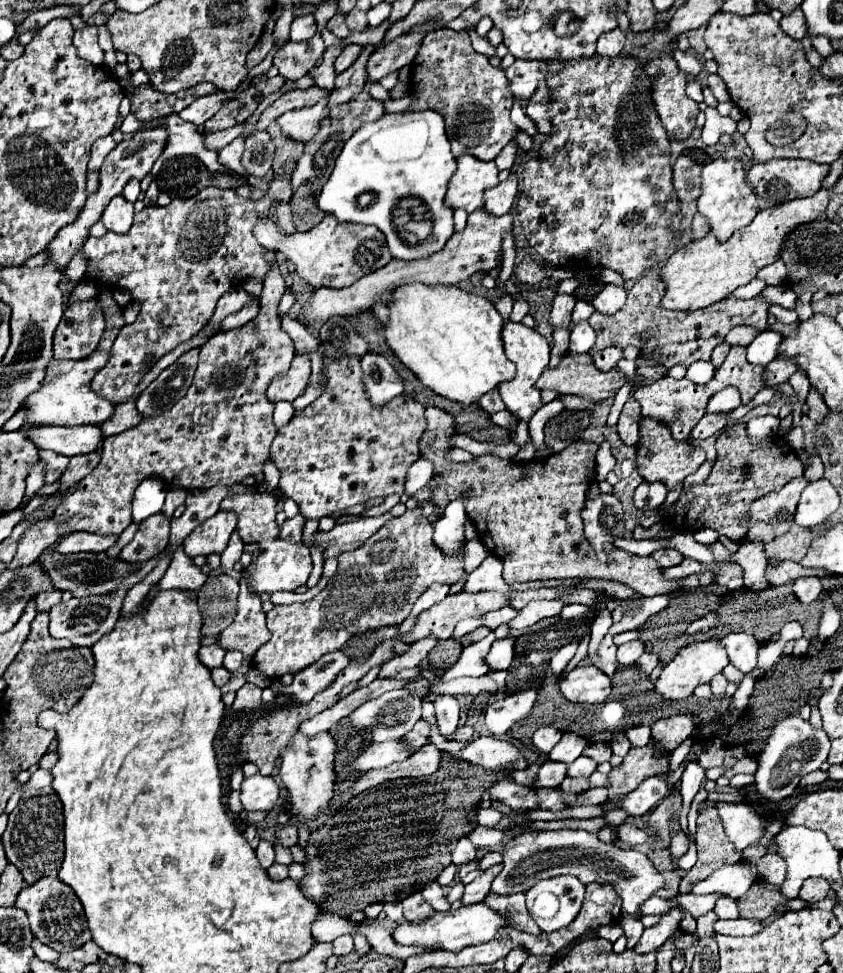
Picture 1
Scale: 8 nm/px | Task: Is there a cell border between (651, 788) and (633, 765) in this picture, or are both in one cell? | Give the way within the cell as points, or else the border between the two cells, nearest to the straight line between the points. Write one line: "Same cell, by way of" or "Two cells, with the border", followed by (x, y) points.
Two cells, with the border (619, 806), (622, 797), (635, 790), (647, 778), (665, 776)

